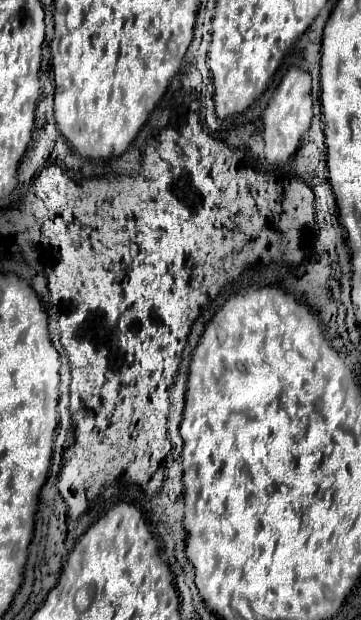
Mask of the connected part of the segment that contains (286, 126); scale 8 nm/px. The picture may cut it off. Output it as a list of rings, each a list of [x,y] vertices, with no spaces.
[[[290,67],[282,81],[278,83],[272,99],[268,101],[268,107],[262,115],[262,123],[264,123],[264,131],[262,137],[266,141],[266,161],[268,163],[282,163],[288,161],[288,157],[296,151],[302,133],[310,127],[312,121],[312,79],[310,73],[298,67]]]

